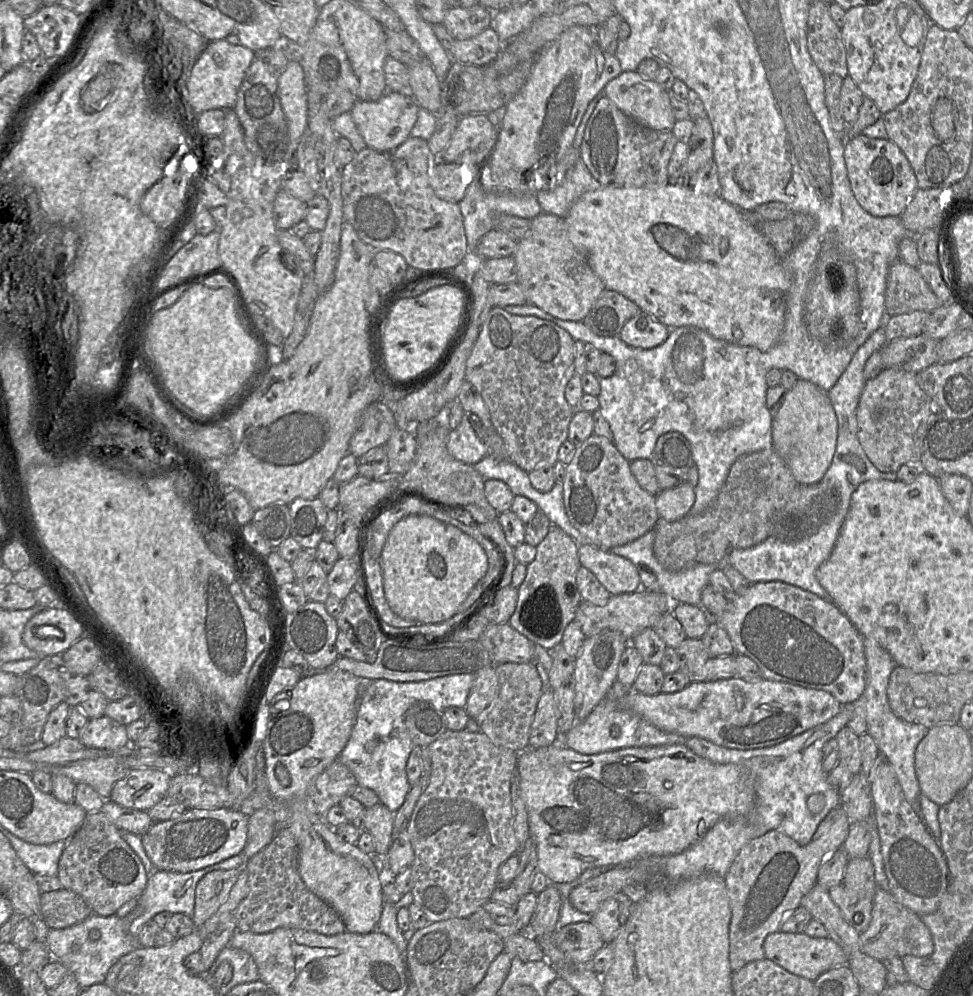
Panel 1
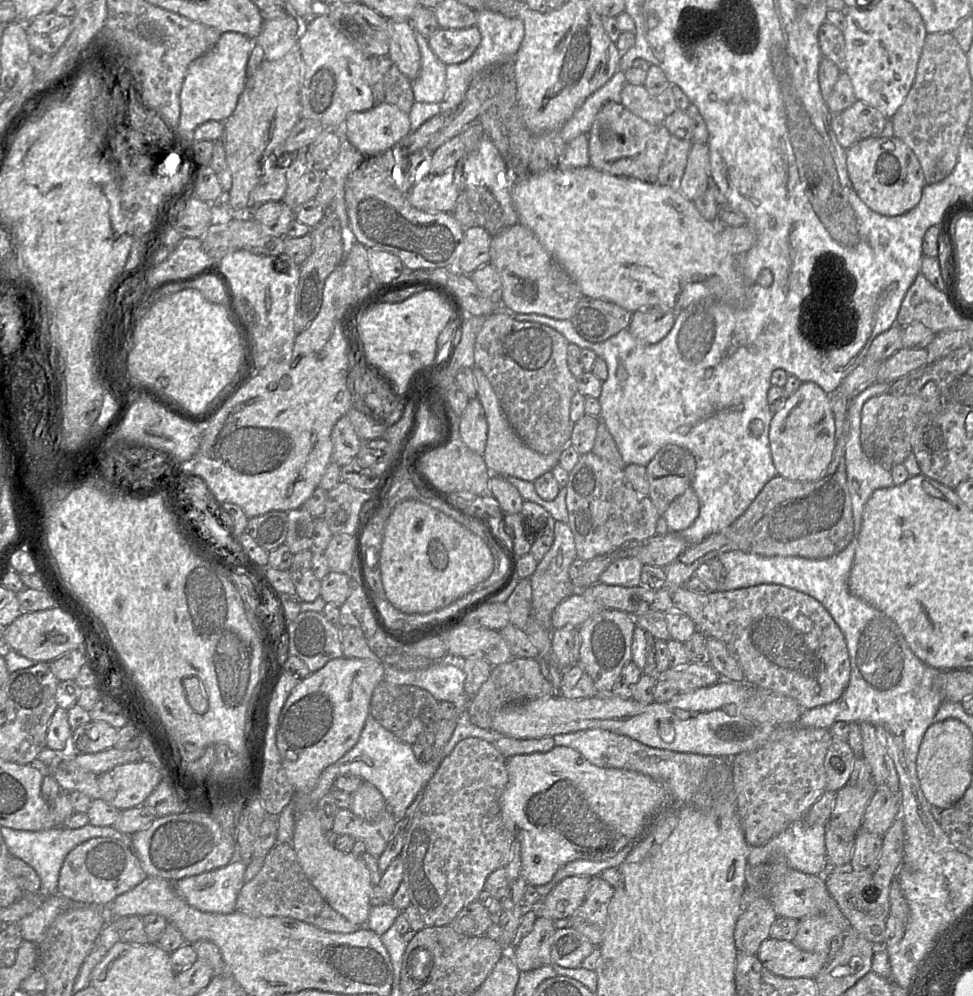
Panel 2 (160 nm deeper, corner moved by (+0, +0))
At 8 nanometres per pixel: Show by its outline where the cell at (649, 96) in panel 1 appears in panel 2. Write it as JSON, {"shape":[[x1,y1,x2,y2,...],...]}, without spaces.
{"shape":[[626,83,621,92,621,104,652,124,663,124,666,117,656,96,651,95,644,85]]}

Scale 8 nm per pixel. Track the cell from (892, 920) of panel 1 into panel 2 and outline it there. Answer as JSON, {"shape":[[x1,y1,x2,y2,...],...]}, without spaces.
{"shape":[[765,939,757,952,763,966,786,978,815,978,830,956,800,949,792,941]]}

